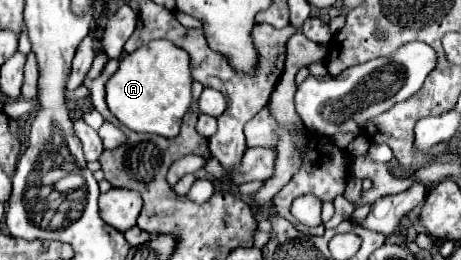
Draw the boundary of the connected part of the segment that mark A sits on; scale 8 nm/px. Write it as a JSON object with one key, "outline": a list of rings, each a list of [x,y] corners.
{"outline":[[[152,40],[120,60],[116,74],[106,84],[110,112],[130,130],[174,138],[192,104],[190,56],[168,40]]]}

